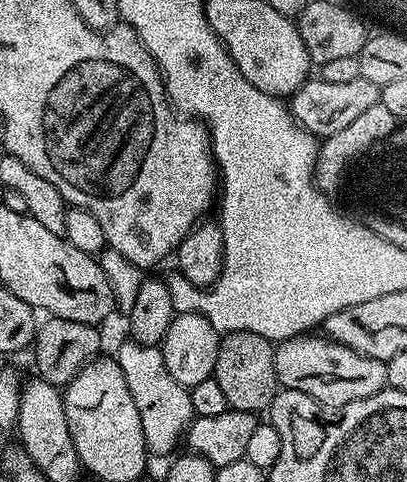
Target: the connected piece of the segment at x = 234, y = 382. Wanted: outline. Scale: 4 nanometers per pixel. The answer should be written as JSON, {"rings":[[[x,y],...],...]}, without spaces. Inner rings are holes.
{"rings":[[[253,331],[226,333],[218,348],[216,366],[212,375],[224,391],[228,407],[258,413],[270,407],[277,391],[274,343]]]}

